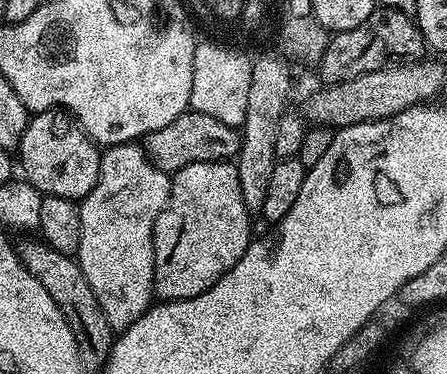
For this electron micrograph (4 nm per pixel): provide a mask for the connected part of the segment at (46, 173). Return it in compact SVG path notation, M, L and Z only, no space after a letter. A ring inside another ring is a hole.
M68 111L38 112L30 119L27 130L21 135L19 168L25 171L22 172L24 179L45 196L80 201L93 189L99 178L101 153L102 149Z

